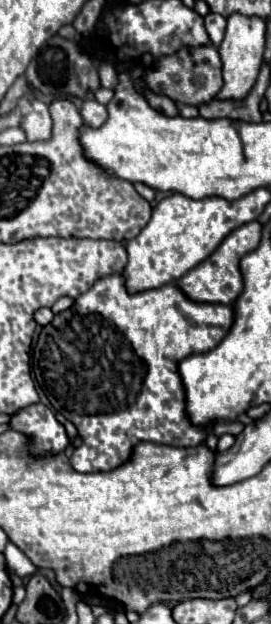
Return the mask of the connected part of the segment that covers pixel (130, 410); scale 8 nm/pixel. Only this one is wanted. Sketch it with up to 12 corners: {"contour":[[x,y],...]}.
{"contour":[[99,279],[43,327],[33,373],[83,437],[79,473],[139,441],[201,445],[179,361],[233,307]]}

